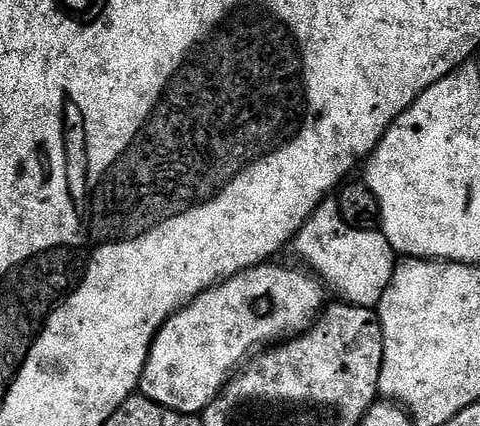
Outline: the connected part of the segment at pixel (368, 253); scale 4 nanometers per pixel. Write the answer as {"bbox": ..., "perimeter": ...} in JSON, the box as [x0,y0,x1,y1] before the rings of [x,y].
{"bbox":[294,197,397,308],"perimeter":[[[331,197],[324,199],[308,217],[307,224],[294,237],[294,247],[296,253],[312,267],[310,270],[328,288],[331,286],[340,300],[352,307],[378,308],[381,297],[385,297],[385,289],[389,289],[389,281],[393,281],[397,266],[397,252],[391,248],[382,230],[350,227],[341,217],[338,202]]]}

